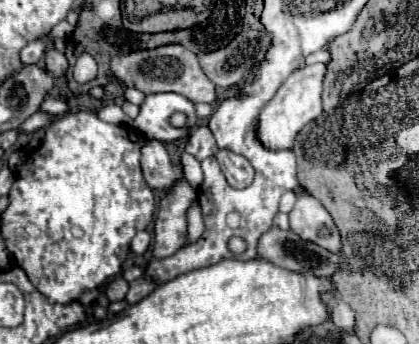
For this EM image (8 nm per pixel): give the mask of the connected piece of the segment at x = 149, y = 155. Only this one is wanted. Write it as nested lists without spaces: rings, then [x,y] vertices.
[[[145,141],[141,167],[147,185],[163,193],[169,193],[183,179],[183,167],[171,163],[167,149],[159,141]]]

